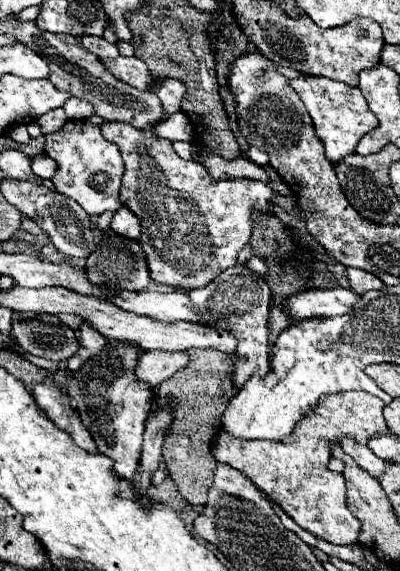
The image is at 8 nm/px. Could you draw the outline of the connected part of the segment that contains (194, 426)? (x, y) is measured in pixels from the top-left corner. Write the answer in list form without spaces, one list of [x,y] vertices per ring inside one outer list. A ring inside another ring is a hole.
[[[205,348],[189,350],[189,366],[177,370],[169,380],[165,380],[157,390],[157,404],[171,404],[175,418],[163,442],[163,458],[167,470],[175,484],[179,486],[183,498],[191,504],[205,506],[207,490],[213,486],[215,458],[211,456],[211,440],[221,430],[221,416],[229,404],[229,398],[239,388],[233,384],[235,366],[229,362],[227,354]]]

